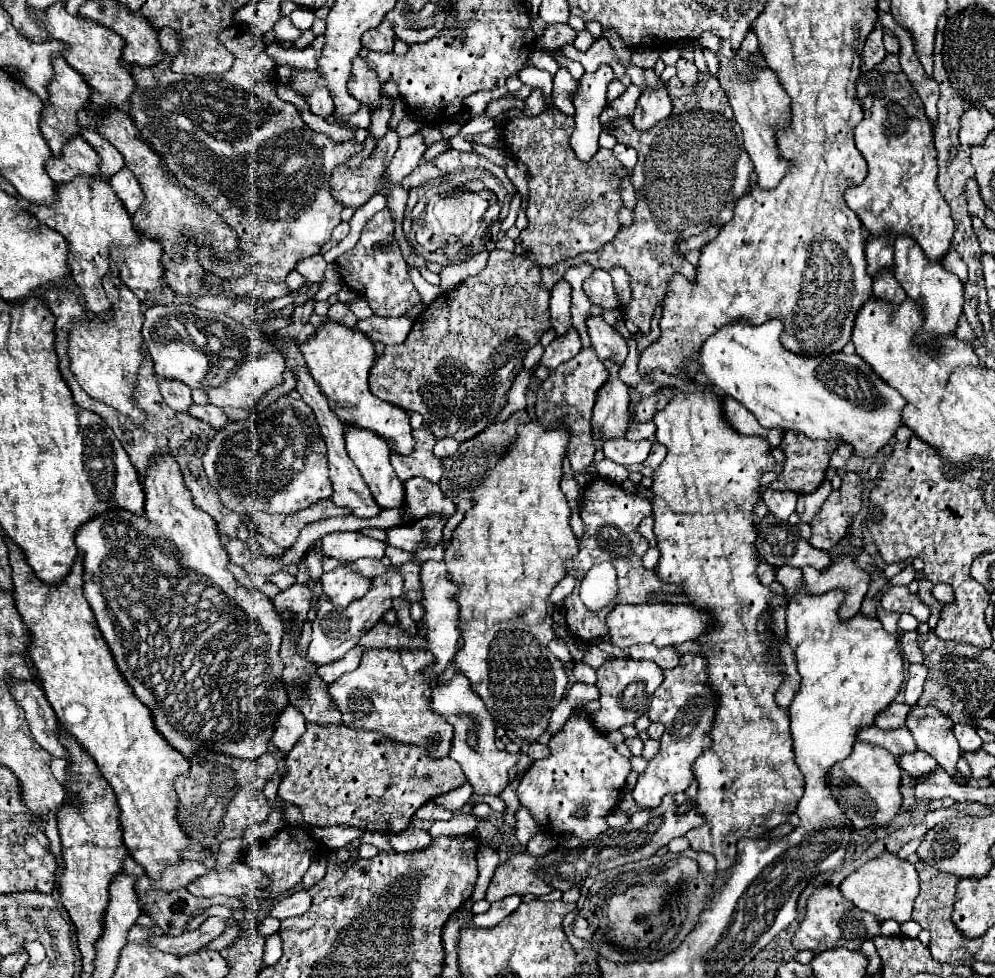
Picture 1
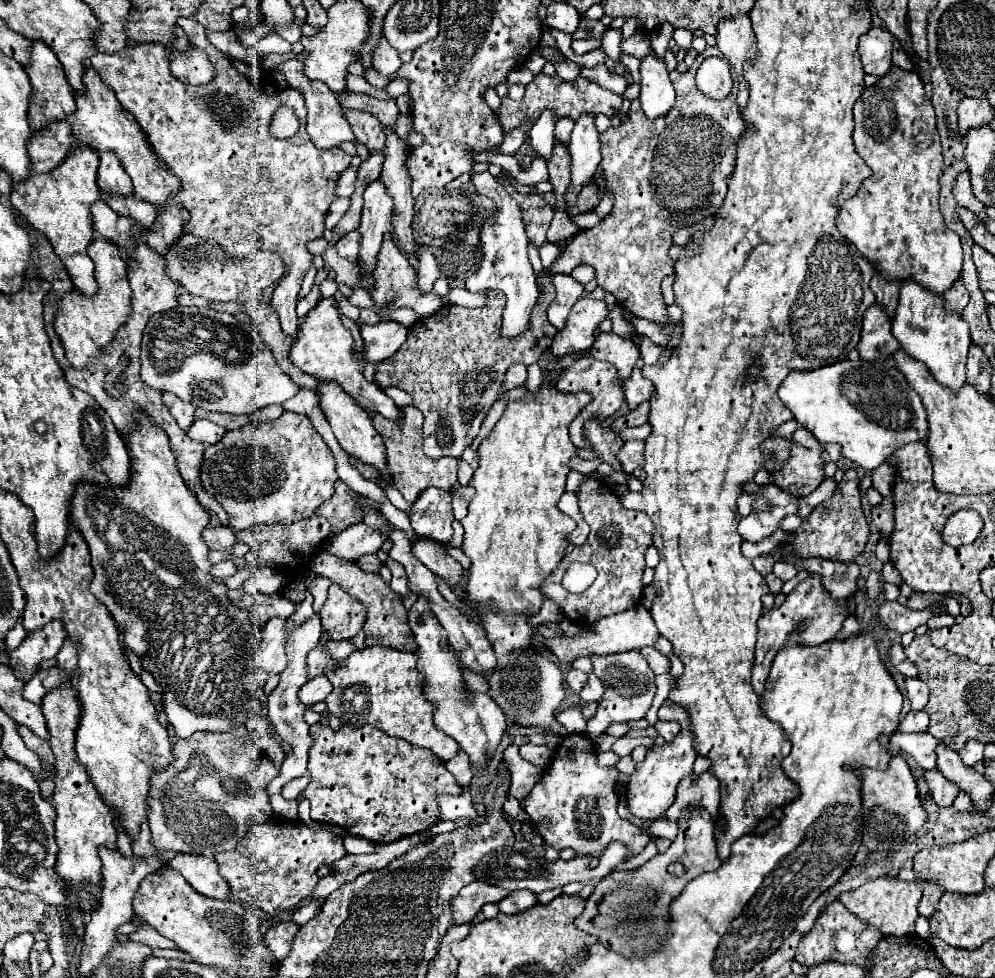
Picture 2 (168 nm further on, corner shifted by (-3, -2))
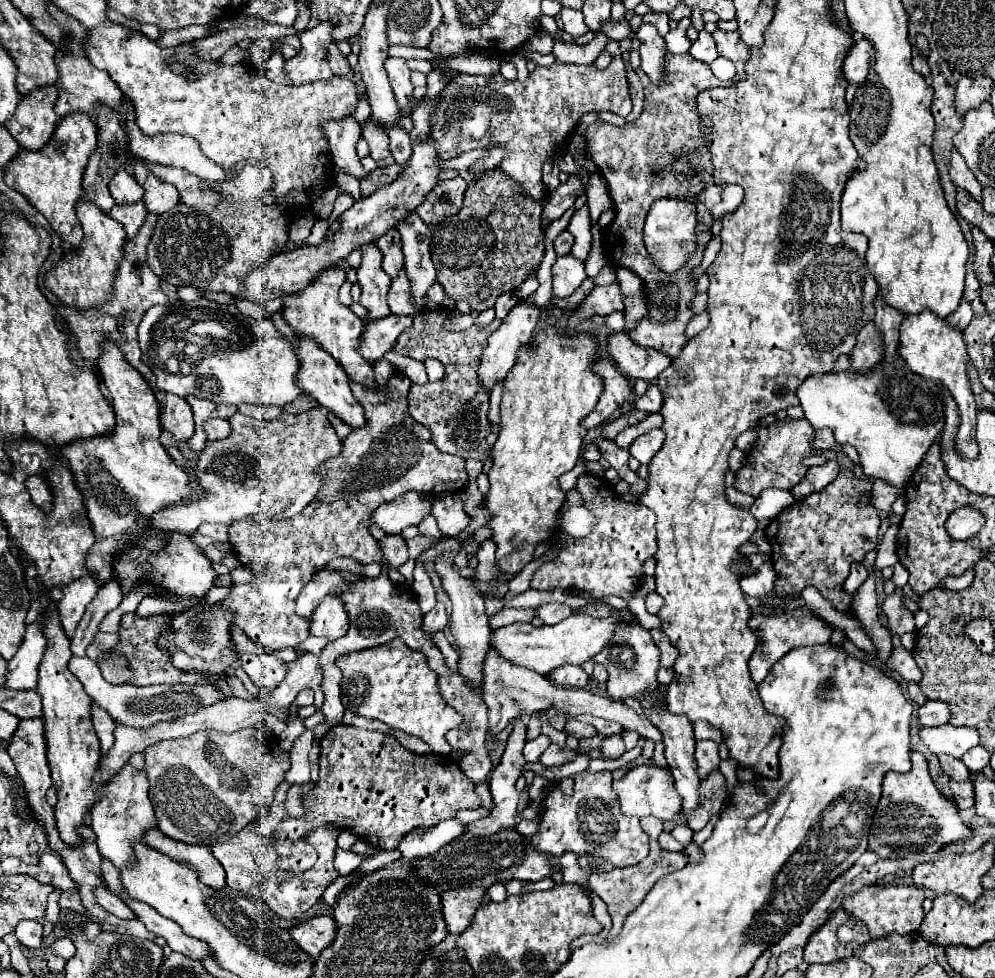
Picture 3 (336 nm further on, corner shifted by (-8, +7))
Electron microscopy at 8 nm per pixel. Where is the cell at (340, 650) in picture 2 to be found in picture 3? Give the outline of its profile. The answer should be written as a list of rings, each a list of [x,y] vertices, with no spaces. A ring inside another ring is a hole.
[[[308,636],[308,638],[300,644],[300,648],[302,648],[302,652],[320,654],[322,648],[326,646],[326,642],[330,642],[330,640],[328,640],[328,638],[318,638],[318,636]]]

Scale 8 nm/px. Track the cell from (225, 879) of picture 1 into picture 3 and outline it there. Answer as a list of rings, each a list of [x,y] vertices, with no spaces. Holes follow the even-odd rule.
[[[154,828],[154,832],[150,832],[150,836],[146,836],[146,844],[156,848],[158,852],[164,852],[166,856],[170,856],[174,860],[182,860],[184,864],[194,868],[194,872],[206,886],[210,886],[214,890],[220,890],[226,886],[224,868],[212,856],[208,846],[188,846],[188,844],[170,840],[158,828]]]

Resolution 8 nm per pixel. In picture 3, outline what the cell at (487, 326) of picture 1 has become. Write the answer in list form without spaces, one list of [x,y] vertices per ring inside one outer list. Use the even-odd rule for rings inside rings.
[[[426,310],[414,316],[414,324],[400,334],[394,352],[414,358],[426,360],[436,358],[444,364],[444,378],[426,384],[412,384],[408,392],[408,404],[412,418],[430,430],[432,444],[446,454],[456,454],[462,458],[478,458],[484,460],[490,452],[486,444],[486,434],[490,432],[490,424],[486,418],[488,412],[488,390],[482,386],[478,368],[482,362],[482,350],[486,348],[486,340],[492,334],[490,326],[478,328],[472,326],[464,332],[448,332],[444,326],[450,320],[452,312],[448,310]]]

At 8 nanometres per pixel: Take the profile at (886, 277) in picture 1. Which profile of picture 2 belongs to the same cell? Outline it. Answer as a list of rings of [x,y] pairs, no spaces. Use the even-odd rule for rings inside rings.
[[[871,305],[863,317],[861,341],[857,343],[859,357],[863,361],[885,361],[899,349],[897,339],[891,335],[891,321],[881,305]]]

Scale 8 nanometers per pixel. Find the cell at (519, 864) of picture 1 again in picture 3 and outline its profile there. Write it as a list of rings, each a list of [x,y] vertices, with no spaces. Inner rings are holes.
[[[462,886],[446,890],[442,894],[442,912],[448,924],[448,932],[462,934],[470,926],[476,910],[484,904],[484,900],[486,900],[484,888]]]

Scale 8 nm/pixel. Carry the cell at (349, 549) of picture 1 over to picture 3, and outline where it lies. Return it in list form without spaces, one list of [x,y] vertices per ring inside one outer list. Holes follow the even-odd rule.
[[[408,492],[406,496],[398,496],[398,500],[378,506],[370,516],[370,524],[386,534],[400,534],[406,526],[416,526],[426,514],[430,514],[430,500],[432,496]]]

